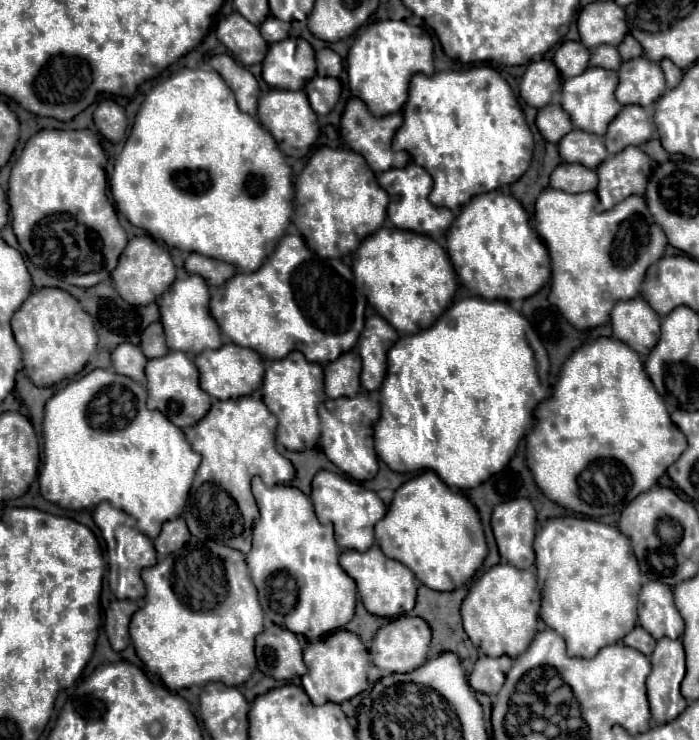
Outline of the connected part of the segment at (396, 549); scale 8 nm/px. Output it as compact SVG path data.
M433 470L411 478L395 492L389 512L375 526L375 538L387 558L409 566L421 584L439 592L461 588L487 556L477 508L461 490L449 488Z

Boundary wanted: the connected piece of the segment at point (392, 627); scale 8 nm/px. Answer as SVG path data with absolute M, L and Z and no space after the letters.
M399 616L379 628L377 636L373 638L371 646L371 662L381 670L381 674L405 674L409 670L415 670L427 660L427 650L431 642L431 628L423 618L413 616Z

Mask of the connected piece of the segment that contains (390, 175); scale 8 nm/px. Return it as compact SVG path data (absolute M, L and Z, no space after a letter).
M415 162L407 164L405 168L391 168L387 172L381 172L379 174L379 184L391 198L389 208L387 208L387 216L397 228L413 230L417 234L437 236L437 234L443 234L451 226L453 212L449 208L439 208L439 206L433 206L429 202L429 192L433 188L433 178L425 168L417 166Z

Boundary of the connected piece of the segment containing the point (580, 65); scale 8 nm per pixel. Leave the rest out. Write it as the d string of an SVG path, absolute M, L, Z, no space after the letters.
M563 42L555 52L553 62L563 74L563 78L573 78L587 68L589 50L581 42Z

